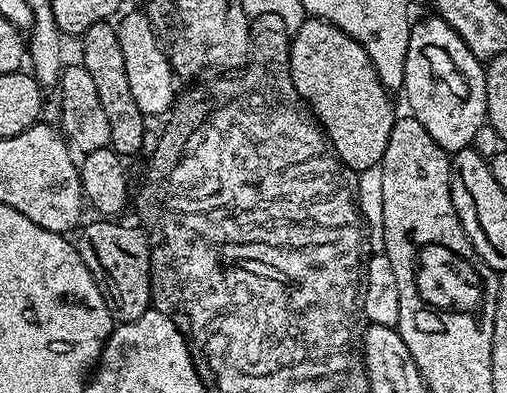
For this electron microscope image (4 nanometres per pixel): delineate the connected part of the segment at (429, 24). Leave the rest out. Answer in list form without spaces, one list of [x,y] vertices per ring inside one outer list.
[[[431,17],[413,24],[408,37],[408,57],[404,61],[404,81],[402,82],[406,99],[410,102],[409,114],[432,133],[432,141],[440,145],[447,153],[453,153],[473,144],[476,133],[487,126],[486,121],[486,69],[483,60],[477,59],[468,49],[468,45],[448,25],[448,21]]]

